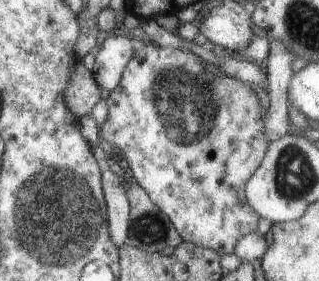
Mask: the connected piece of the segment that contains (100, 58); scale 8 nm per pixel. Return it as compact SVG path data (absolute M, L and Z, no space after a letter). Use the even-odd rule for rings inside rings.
M114 35L107 37L94 52L92 77L100 91L111 92L121 78L122 70L136 49L135 39Z

